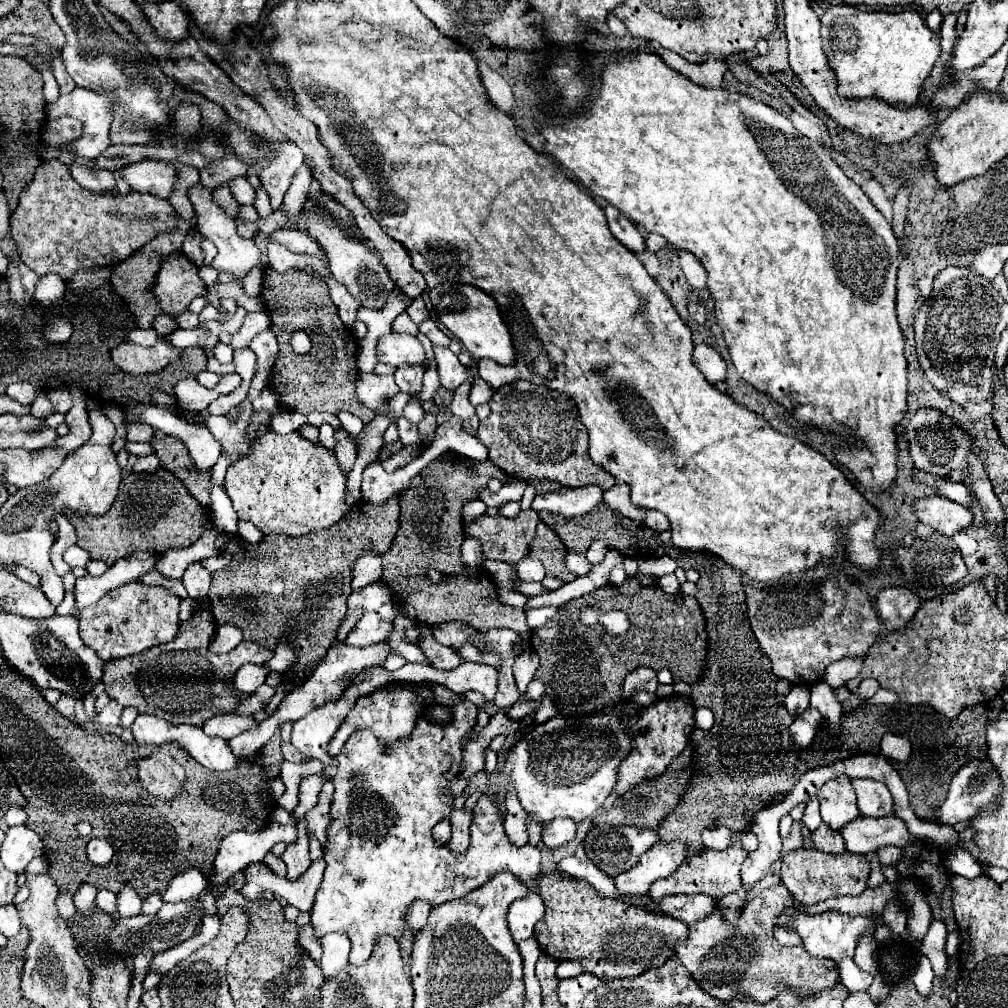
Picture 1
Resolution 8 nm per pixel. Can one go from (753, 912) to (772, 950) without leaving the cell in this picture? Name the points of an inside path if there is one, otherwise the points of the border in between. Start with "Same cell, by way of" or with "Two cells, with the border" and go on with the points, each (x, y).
Same cell, by way of (754, 927)

